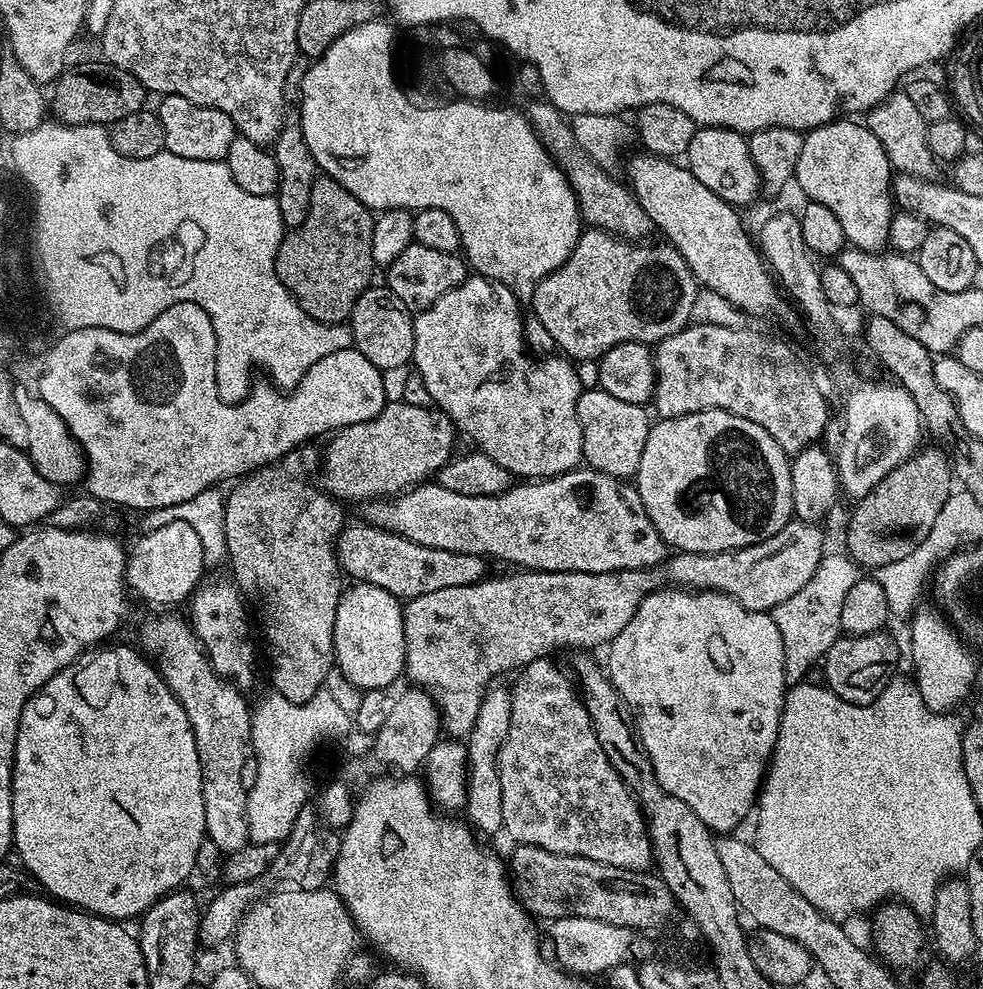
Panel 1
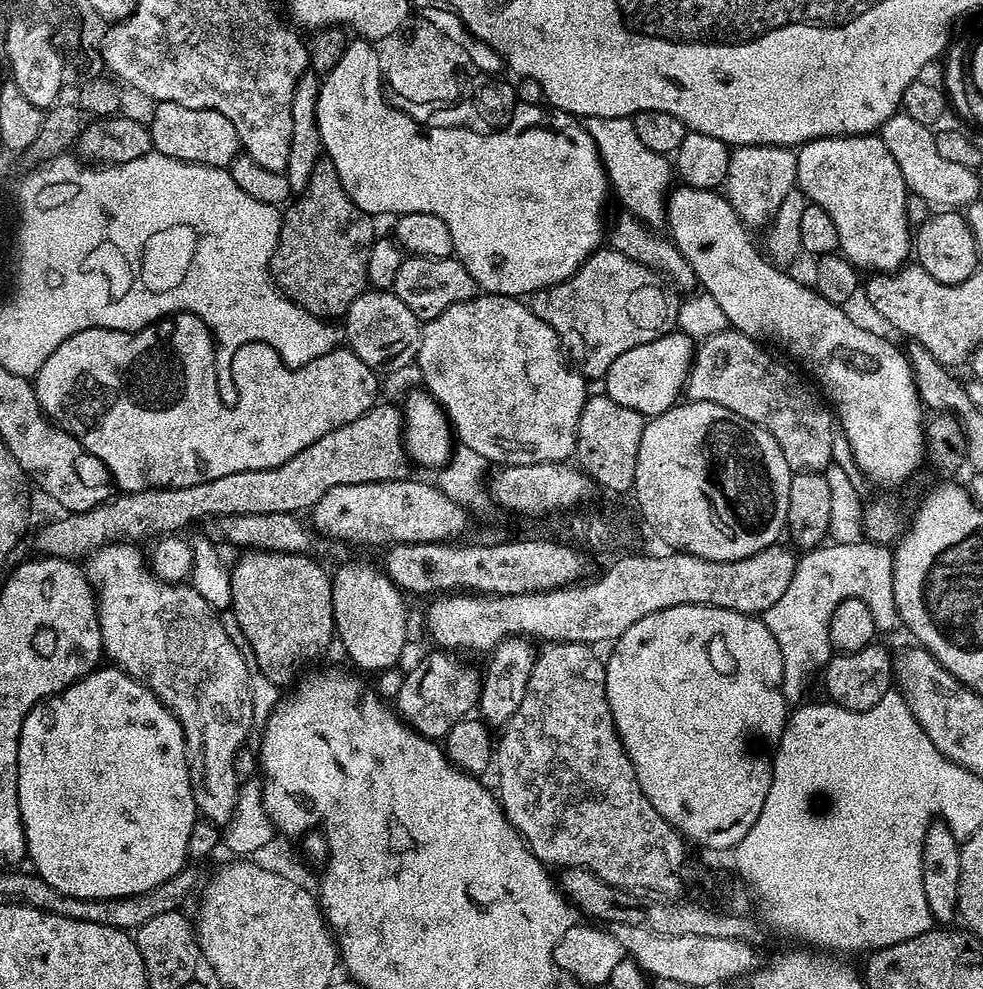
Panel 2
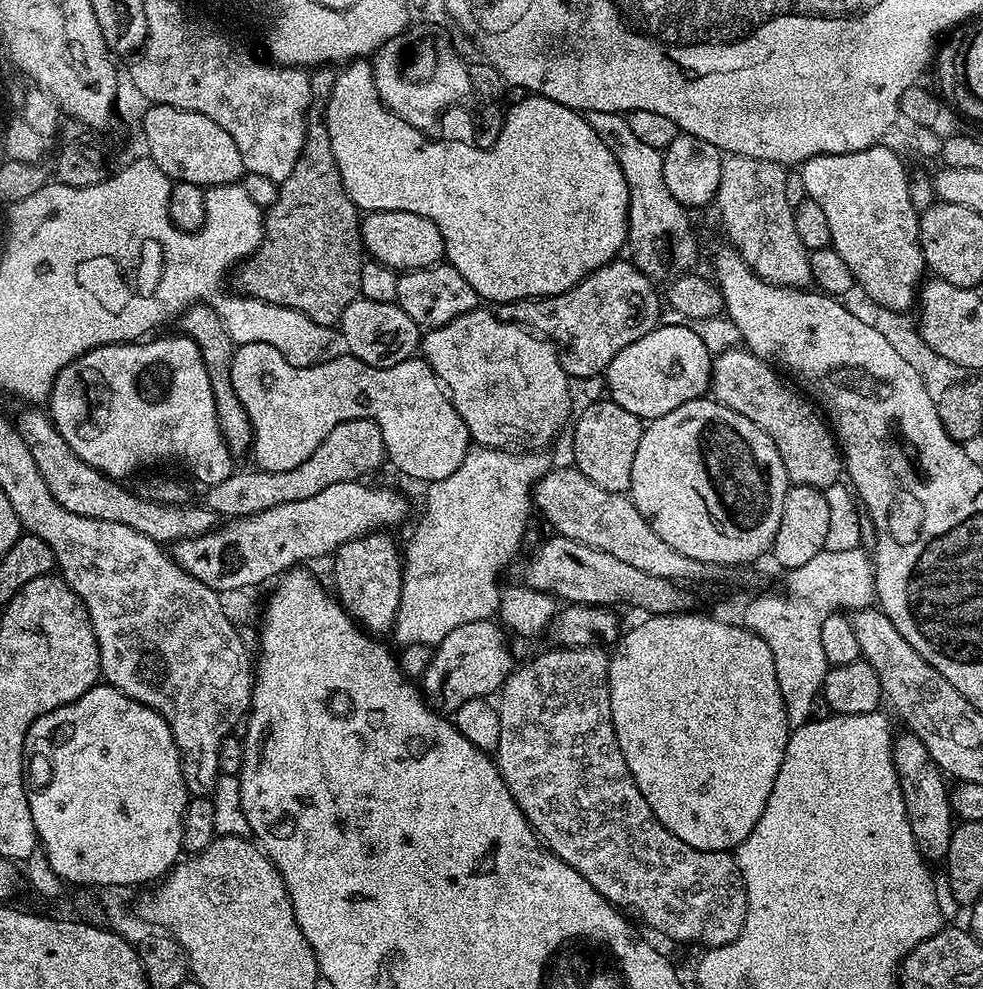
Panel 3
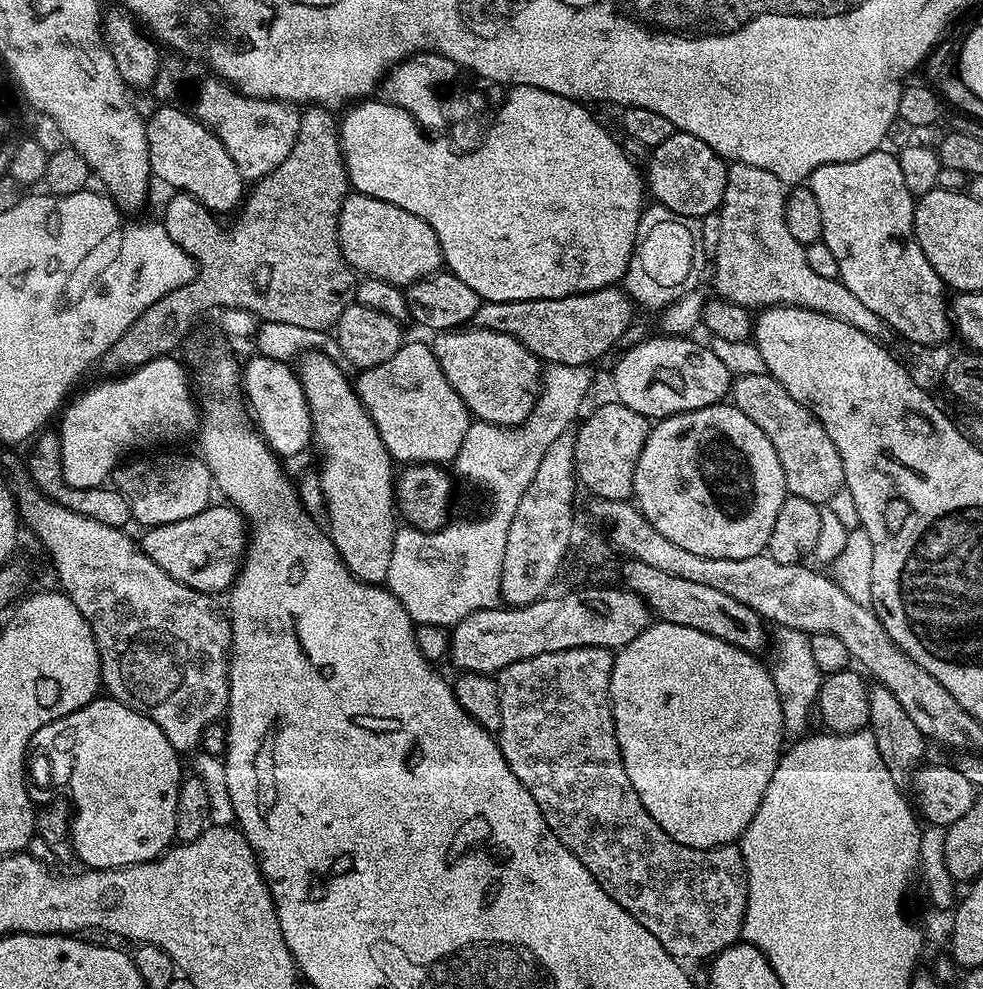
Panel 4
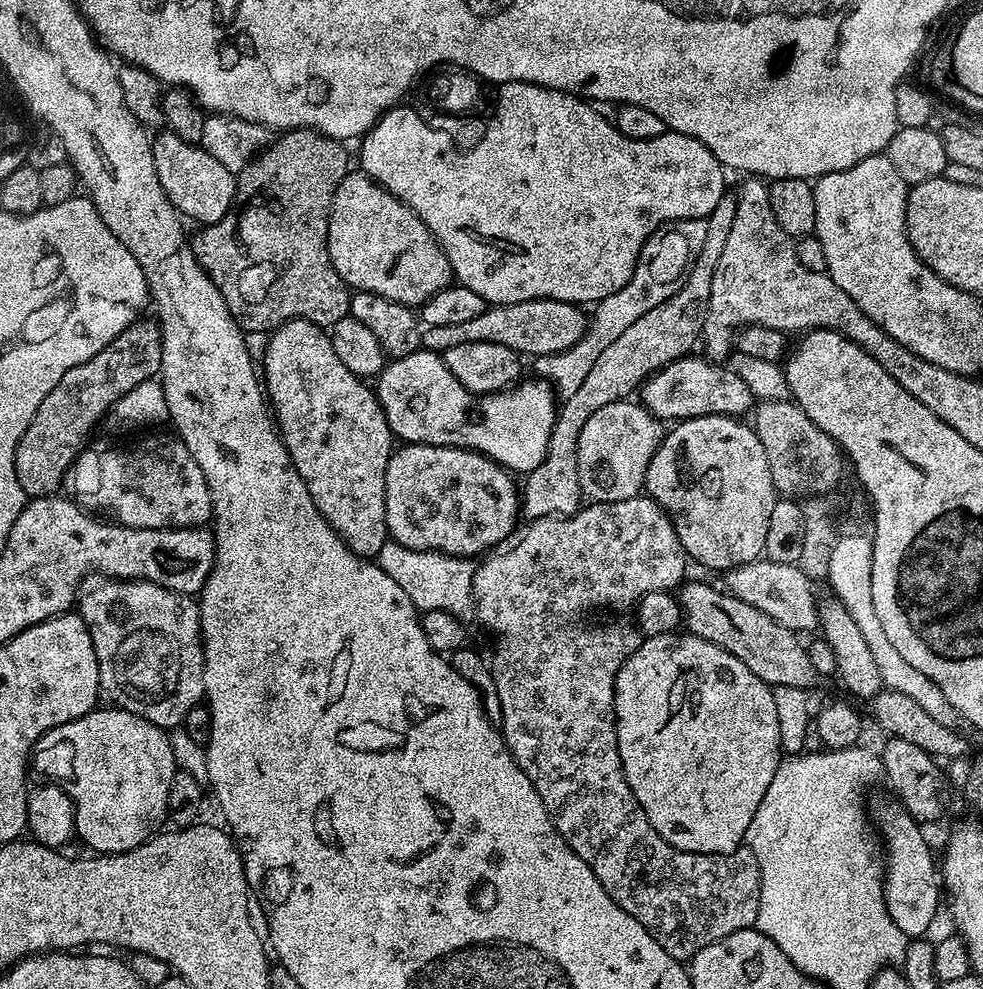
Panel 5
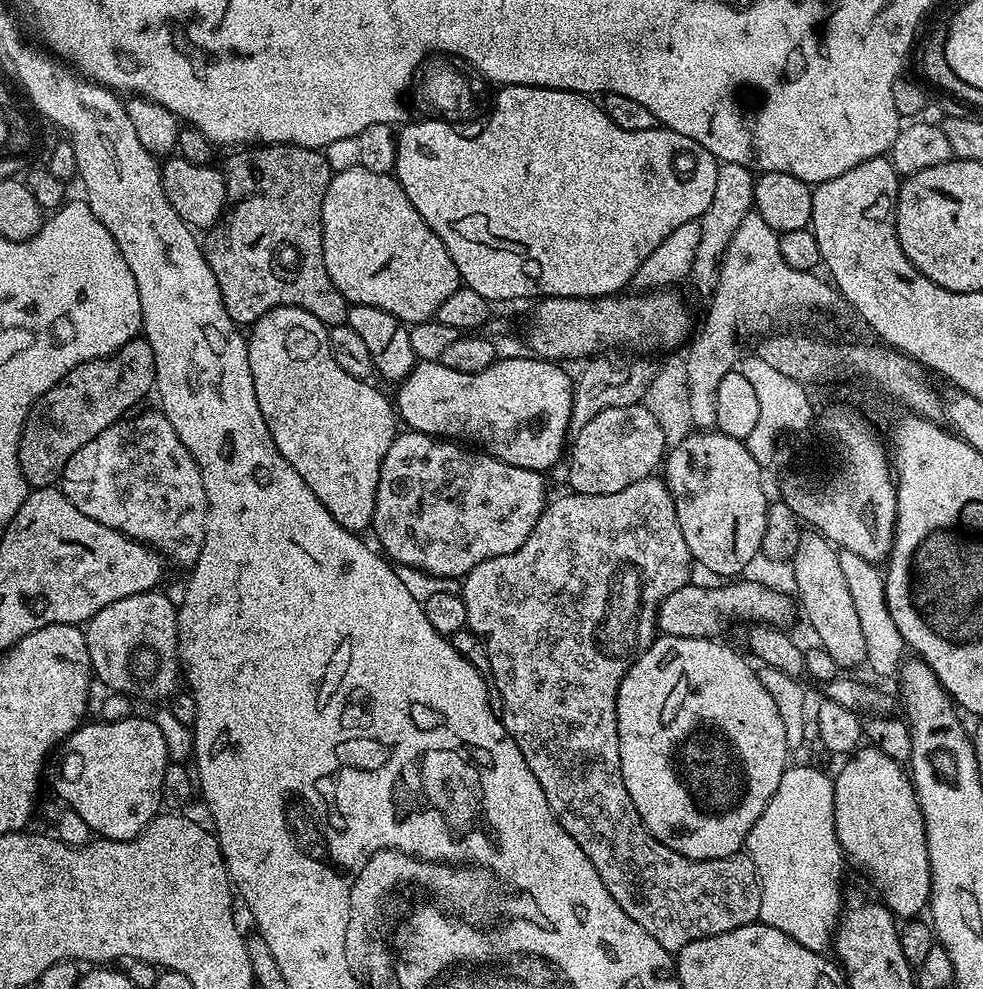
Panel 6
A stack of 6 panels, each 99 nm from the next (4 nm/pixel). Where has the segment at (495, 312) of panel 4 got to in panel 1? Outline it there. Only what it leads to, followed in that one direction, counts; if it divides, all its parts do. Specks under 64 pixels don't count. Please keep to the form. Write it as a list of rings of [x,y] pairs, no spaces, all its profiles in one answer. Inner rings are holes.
[[[588,228],[580,232],[580,240],[574,246],[568,261],[536,284],[530,309],[543,326],[550,330],[556,348],[565,357],[576,362],[596,362],[614,346],[628,340],[652,346],[688,327],[698,291],[696,275],[674,245],[660,242],[657,248],[644,247],[648,246],[621,240],[600,228]]]

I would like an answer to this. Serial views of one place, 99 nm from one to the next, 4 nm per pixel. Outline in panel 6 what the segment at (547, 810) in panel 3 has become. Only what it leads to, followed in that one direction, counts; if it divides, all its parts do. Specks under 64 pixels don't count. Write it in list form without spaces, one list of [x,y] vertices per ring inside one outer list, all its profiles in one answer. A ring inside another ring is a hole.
[[[653,474],[626,486],[618,494],[567,494],[545,507],[538,518],[534,530],[530,530],[530,538],[514,550],[514,554],[502,554],[498,558],[490,558],[474,570],[470,570],[463,577],[462,595],[466,602],[467,627],[483,638],[486,650],[490,654],[490,680],[494,685],[495,695],[498,697],[498,712],[502,717],[506,730],[514,742],[518,742],[518,750],[522,750],[522,758],[534,770],[534,778],[538,778],[538,786],[542,786],[542,794],[546,794],[546,802],[550,802],[550,810],[558,818],[558,822],[582,846],[586,858],[594,862],[594,870],[598,870],[598,878],[602,878],[602,886],[610,890],[610,898],[650,934],[650,938],[657,940],[667,952],[677,953],[695,940],[710,938],[718,934],[726,934],[735,928],[747,924],[757,923],[760,919],[762,894],[760,893],[760,879],[752,859],[743,851],[733,856],[718,858],[717,860],[691,860],[658,842],[654,834],[642,822],[630,794],[626,790],[626,782],[622,782],[622,762],[620,761],[620,747],[618,746],[618,718],[616,717],[616,699],[622,678],[627,674],[629,666],[649,648],[658,635],[656,611],[666,598],[666,594],[674,594],[686,583],[688,576],[694,569],[694,561],[690,550],[686,546],[686,538],[682,538],[682,526],[678,526],[676,500],[667,483],[659,475]]]

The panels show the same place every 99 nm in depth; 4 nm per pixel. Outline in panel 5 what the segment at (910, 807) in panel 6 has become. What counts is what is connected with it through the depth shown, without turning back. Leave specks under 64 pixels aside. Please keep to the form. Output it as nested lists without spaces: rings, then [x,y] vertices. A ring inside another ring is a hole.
[[[891,803],[880,804],[870,812],[886,853],[886,910],[890,918],[894,918],[894,926],[898,926],[904,936],[924,938],[929,935],[928,927],[936,920],[936,911],[942,908],[942,880],[938,875],[938,860],[932,857],[932,848],[927,838],[920,833],[921,825],[900,803]]]

